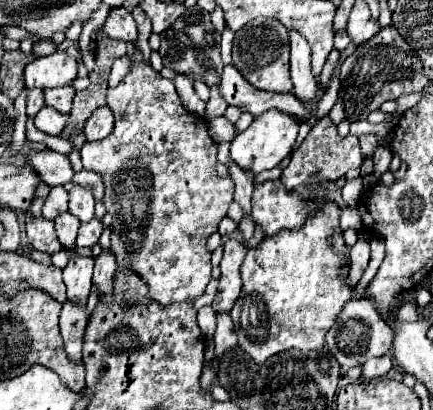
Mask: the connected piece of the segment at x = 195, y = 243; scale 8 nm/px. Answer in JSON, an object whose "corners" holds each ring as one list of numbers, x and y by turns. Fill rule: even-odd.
{"corners":[[134,48,134,52,130,54,130,60,132,62,132,70,124,76,124,80,116,86,116,88,108,88,108,108,114,112,114,130,108,138,100,140,100,142,86,142,86,146,82,146,82,164,86,170,94,170,102,176,104,180,104,206,106,206,106,212,112,214,112,254,116,258,116,270,124,270,124,268,130,268,132,272,136,272,146,284,148,284,148,298,154,300,154,302,160,302,162,306,170,306,174,302,192,302,196,298,200,298,208,286,208,282,212,280,212,264,210,264,210,254,206,250,206,240,218,230,218,224,220,220,226,216,228,212,228,206,234,202,234,182,232,180,222,180,218,174,216,174,216,142,210,138,208,134,208,122,202,118,202,116,196,116,196,114,190,114,180,98,178,98,178,92,176,92,176,86,172,80,166,80,162,78,158,72,152,70,152,66,144,60,142,52,138,48]]}

